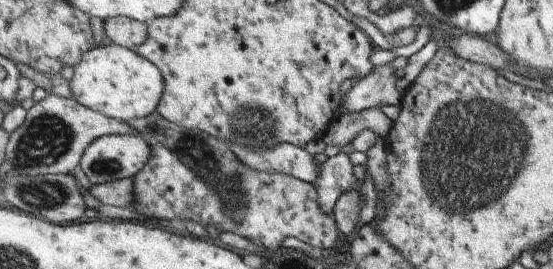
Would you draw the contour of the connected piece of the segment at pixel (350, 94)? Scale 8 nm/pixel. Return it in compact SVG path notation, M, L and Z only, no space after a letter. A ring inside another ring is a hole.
M389 63L375 65L341 98L338 114L359 112L361 109L380 106L399 106L402 93L395 88L398 78ZM340 106L346 108L343 113Z

